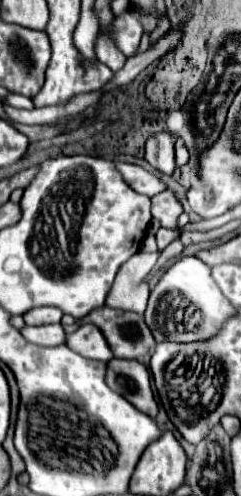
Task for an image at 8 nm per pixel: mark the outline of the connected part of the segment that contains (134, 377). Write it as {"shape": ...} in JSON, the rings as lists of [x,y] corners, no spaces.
{"shape":[[[112,358],[108,362],[106,384],[128,402],[132,402],[140,412],[148,414],[150,418],[158,416],[158,404],[152,394],[150,374],[142,362]]]}

